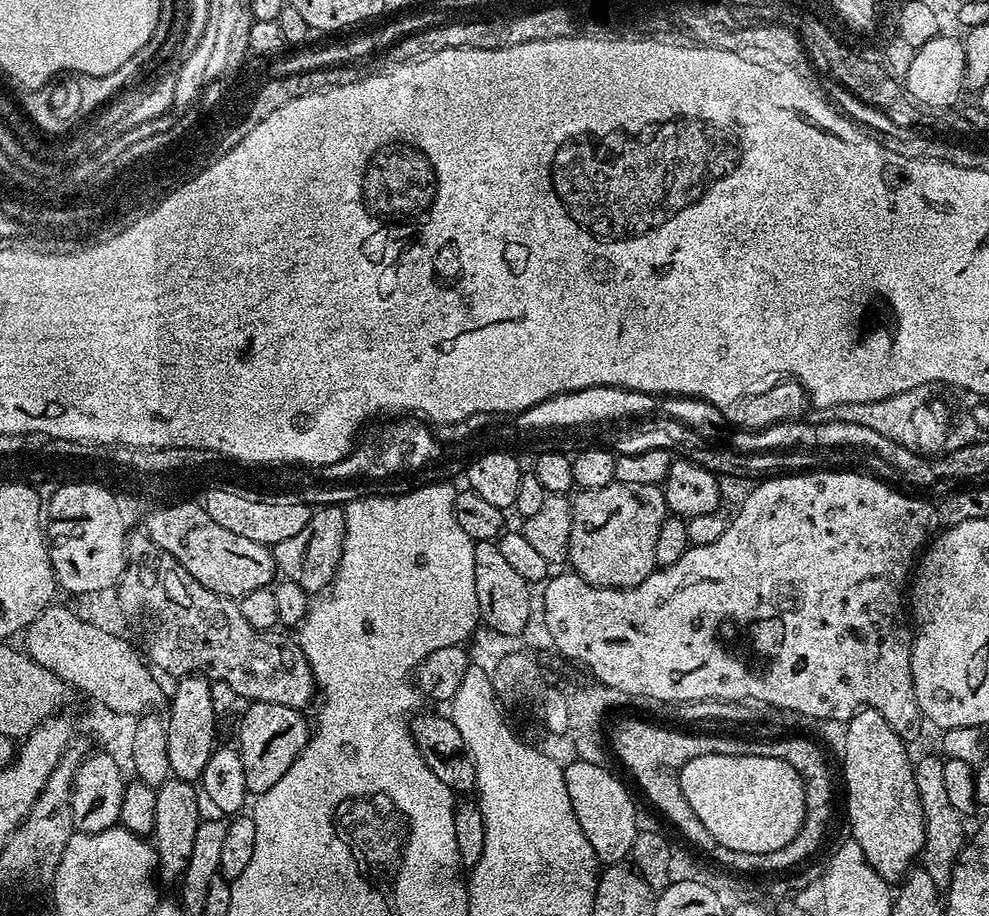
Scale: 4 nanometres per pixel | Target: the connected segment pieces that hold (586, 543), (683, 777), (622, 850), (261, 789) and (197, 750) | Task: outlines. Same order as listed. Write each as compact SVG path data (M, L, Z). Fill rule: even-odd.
M613 482L606 486L598 486L598 490L577 491L572 500L572 529L570 530L570 546L568 547L567 559L571 571L582 577L588 584L593 584L595 588L633 588L638 586L651 572L657 571L656 547L658 546L658 534L662 530L662 522L669 515L668 504L664 500L664 489L660 486L634 486L633 484Z
M708 750L704 756L694 757L680 767L680 785L690 802L690 810L698 814L698 822L702 822L724 848L750 854L770 854L787 848L805 827L804 811L810 808L804 797L804 779L790 762L782 762L782 758L744 755Z
M580 760L563 765L566 794L570 794L574 818L578 818L578 826L582 826L582 834L586 834L586 842L590 842L597 861L601 865L611 866L627 861L632 855L632 847L638 833L638 804L632 801L627 786L604 767L603 763Z
M252 702L247 705L244 717L240 720L240 744L238 751L242 758L242 770L246 770L246 786L253 797L261 796L274 782L290 770L290 766L308 747L310 739L310 720L299 708L281 704L261 704Z
M199 674L185 676L177 684L180 685L172 696L172 705L166 711L169 768L175 779L192 784L203 777L206 762L217 743L216 708L212 705L213 685Z

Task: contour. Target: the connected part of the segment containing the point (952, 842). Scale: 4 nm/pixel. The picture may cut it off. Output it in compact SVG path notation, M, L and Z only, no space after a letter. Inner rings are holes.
M939 755L936 756L924 756L920 761L917 759L914 771L926 822L922 867L930 874L930 878L934 878L937 888L944 890L952 881L956 860L966 843L966 832L964 836L964 824L960 821L963 820L962 813L954 810L954 805L950 803L950 798L946 794L946 781L942 779L944 760Z

